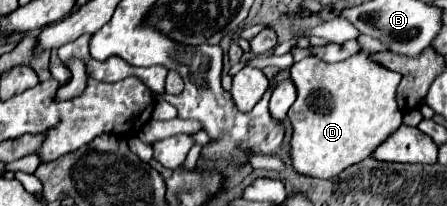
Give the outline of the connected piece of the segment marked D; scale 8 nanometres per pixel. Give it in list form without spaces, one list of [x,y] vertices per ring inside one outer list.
[[[360,50],[358,54],[336,64],[328,64],[318,56],[306,56],[304,60],[292,66],[290,78],[296,84],[298,98],[288,110],[288,118],[294,128],[290,154],[292,154],[292,166],[300,174],[316,178],[334,178],[344,168],[368,158],[392,132],[396,132],[396,128],[400,128],[402,110],[398,108],[396,102],[396,88],[400,84],[400,74],[384,68],[382,64],[376,64],[372,56],[374,56],[372,52]]]

